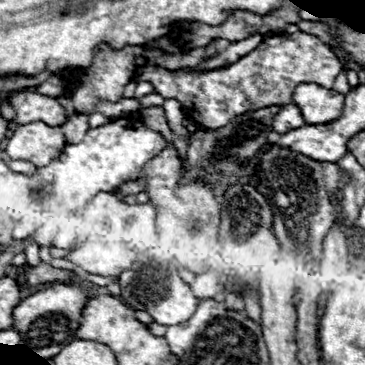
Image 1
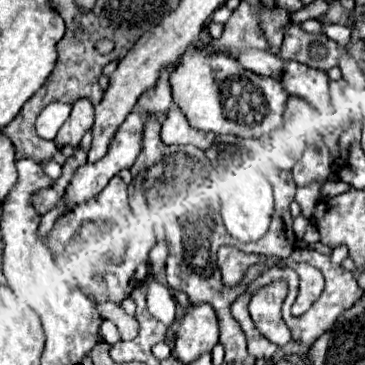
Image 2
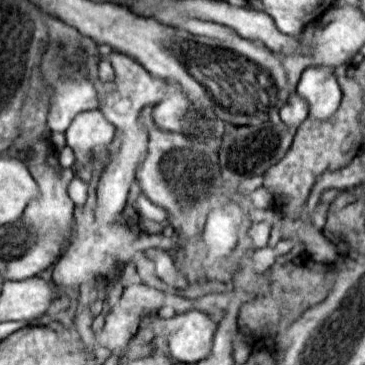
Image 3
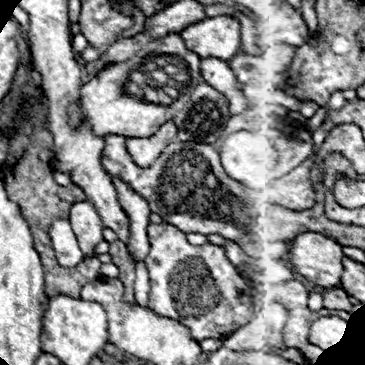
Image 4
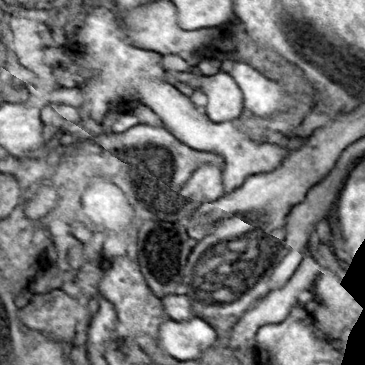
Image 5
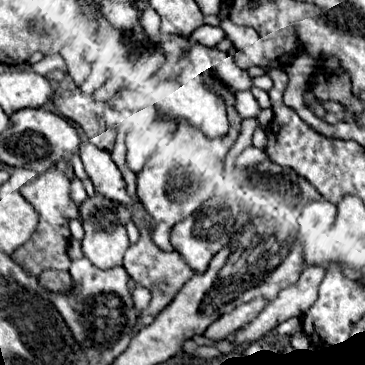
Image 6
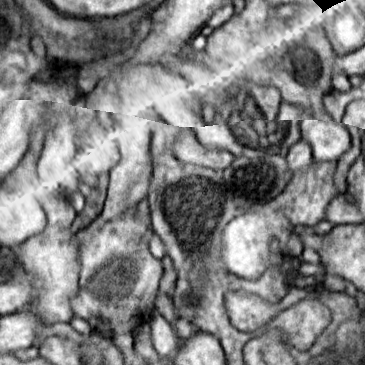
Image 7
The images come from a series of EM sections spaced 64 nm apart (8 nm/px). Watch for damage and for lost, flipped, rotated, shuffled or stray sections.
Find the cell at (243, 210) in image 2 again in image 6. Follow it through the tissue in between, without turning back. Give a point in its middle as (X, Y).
(183, 95)

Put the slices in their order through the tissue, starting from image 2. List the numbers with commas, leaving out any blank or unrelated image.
2, 4, 7, 5, 3, 6, 1

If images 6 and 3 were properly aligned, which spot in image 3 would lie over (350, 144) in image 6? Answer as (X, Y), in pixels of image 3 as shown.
(343, 164)

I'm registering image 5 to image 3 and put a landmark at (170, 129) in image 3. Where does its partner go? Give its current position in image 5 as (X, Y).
(193, 173)

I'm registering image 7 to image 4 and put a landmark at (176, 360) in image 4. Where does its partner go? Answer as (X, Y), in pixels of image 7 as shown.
(47, 309)

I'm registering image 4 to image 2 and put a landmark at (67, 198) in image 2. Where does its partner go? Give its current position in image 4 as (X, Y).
(139, 277)

